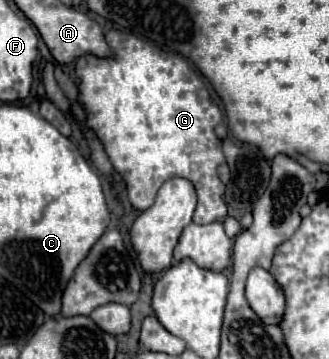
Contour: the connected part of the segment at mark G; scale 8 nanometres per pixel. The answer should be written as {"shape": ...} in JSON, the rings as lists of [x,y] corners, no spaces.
{"shape":[[[110,30],[106,34],[106,40],[114,50],[112,58],[96,58],[92,54],[78,58],[76,76],[80,84],[76,100],[86,112],[86,126],[98,136],[114,170],[126,182],[128,200],[132,208],[148,210],[154,204],[158,188],[168,178],[186,178],[192,182],[198,196],[194,222],[210,224],[216,220],[218,222],[224,220],[226,218],[226,204],[222,200],[224,184],[218,178],[218,166],[224,162],[224,154],[222,144],[214,134],[214,128],[222,122],[224,116],[220,108],[210,100],[206,86],[182,56],[163,52],[139,36]]]}

